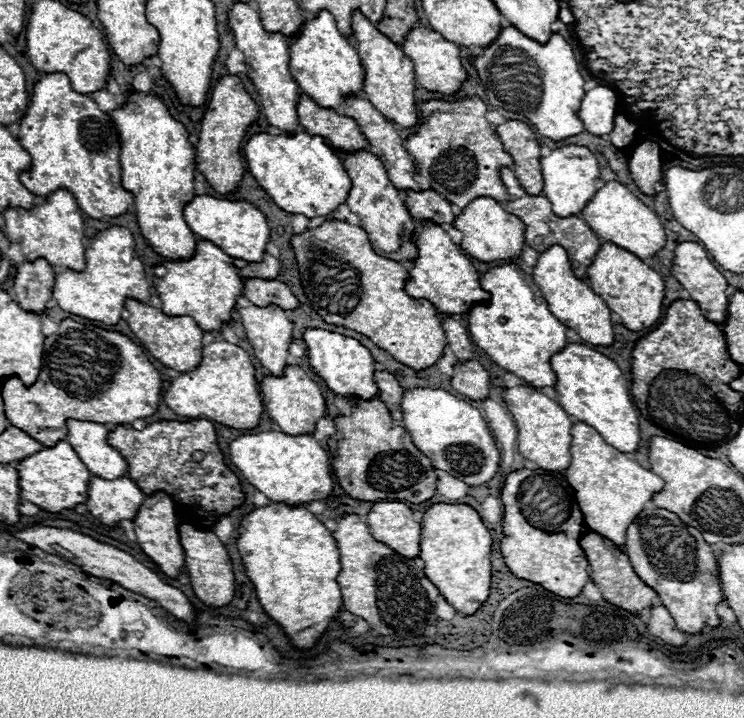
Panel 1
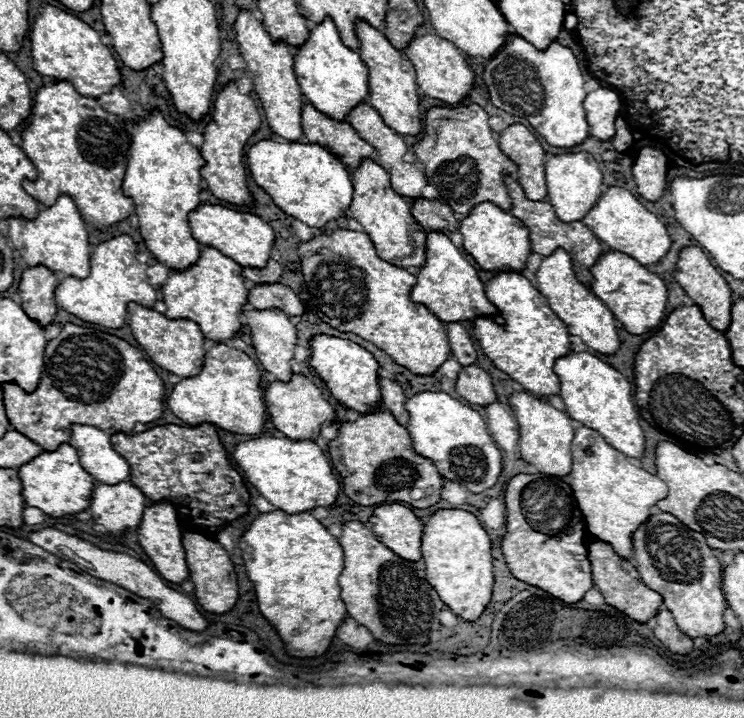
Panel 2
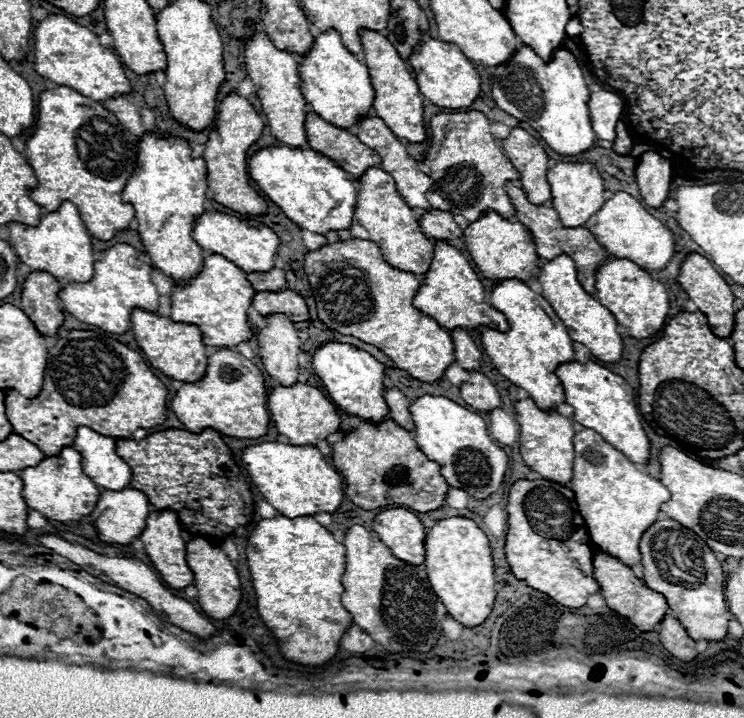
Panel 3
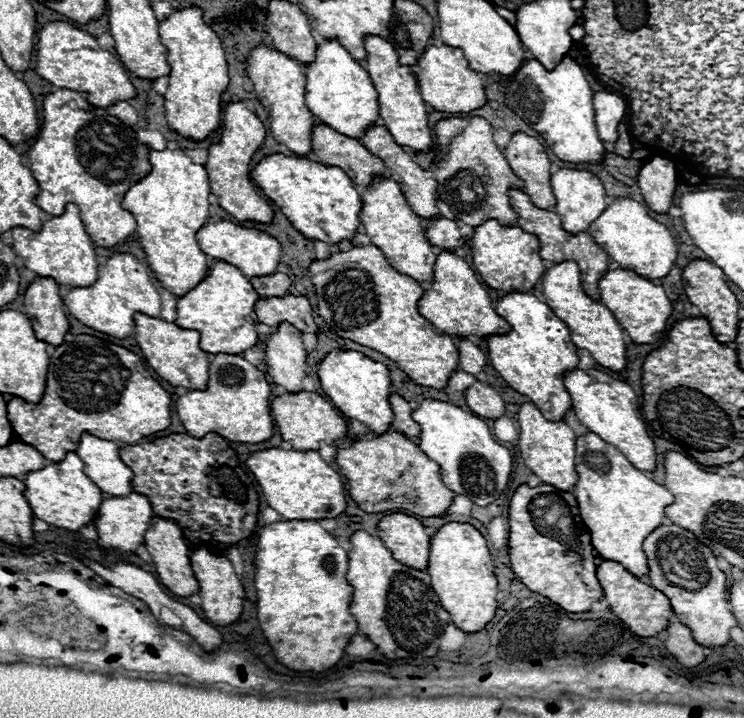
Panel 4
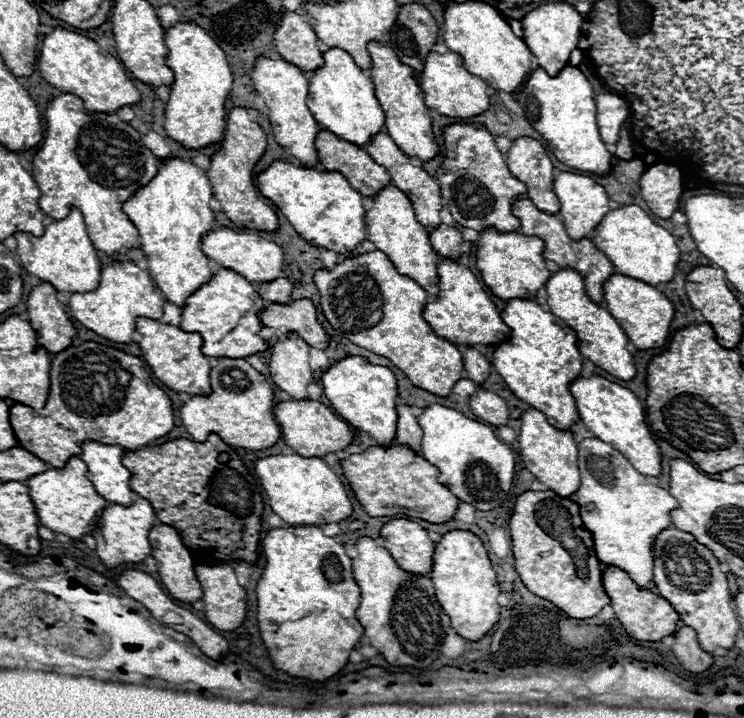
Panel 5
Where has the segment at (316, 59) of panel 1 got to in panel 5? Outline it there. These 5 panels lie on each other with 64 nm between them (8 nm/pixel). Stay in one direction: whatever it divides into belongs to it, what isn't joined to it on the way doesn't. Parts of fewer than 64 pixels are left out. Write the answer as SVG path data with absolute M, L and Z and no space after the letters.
M328 48L322 58L324 64L308 74L310 82L306 104L312 116L322 128L336 132L336 136L344 136L344 140L352 140L352 144L366 144L384 128L384 112L376 100L372 80L342 48Z

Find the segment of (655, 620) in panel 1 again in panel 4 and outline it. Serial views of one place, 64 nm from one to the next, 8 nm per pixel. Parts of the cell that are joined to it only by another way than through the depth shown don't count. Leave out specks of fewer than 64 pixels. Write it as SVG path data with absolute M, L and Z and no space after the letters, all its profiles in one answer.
M670 622L666 632L668 632L668 638L664 640L664 646L674 658L678 658L678 662L690 668L690 666L698 666L704 660L702 646L694 642L688 626L680 622Z

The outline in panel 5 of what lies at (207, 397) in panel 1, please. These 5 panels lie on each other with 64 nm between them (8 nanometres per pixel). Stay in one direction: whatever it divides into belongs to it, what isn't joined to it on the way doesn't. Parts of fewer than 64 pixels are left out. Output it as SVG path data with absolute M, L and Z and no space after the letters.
M216 358L210 370L210 396L192 396L180 406L180 418L196 442L204 442L210 432L222 436L230 446L262 450L278 442L280 428L274 420L274 394L266 378L244 358Z

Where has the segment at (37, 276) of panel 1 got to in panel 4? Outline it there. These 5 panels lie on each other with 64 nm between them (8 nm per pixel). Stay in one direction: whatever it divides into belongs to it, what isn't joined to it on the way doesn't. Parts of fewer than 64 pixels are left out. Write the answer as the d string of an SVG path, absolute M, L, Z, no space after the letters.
M38 276L34 282L28 284L26 292L24 292L24 314L30 318L34 332L40 340L56 346L64 342L64 334L68 332L68 318L62 310L62 298L58 296L58 284L52 278L46 276Z

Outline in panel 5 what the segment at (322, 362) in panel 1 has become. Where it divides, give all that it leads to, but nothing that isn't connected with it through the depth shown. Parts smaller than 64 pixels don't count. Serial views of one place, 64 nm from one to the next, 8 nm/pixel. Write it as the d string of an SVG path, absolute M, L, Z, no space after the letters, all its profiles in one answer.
M344 356L322 372L324 394L332 408L348 420L348 424L368 432L378 444L390 444L396 438L396 378L386 366L370 364L362 356Z

